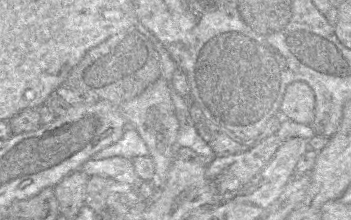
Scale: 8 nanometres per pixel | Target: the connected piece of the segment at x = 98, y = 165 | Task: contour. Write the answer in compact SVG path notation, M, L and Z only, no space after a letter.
M121 156L101 160L90 159L80 168L89 177L99 175L112 178L120 183L126 183L138 191L142 180L137 175L131 159Z

